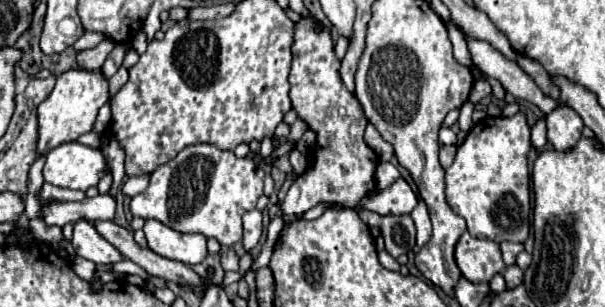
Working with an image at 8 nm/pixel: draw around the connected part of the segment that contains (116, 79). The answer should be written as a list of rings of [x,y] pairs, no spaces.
[[[121,66],[121,68],[109,78],[109,90],[111,90],[111,96],[117,94],[117,90],[127,82],[127,78],[129,78],[129,76],[127,76],[127,68],[125,68],[125,66]]]

